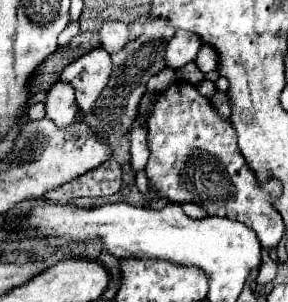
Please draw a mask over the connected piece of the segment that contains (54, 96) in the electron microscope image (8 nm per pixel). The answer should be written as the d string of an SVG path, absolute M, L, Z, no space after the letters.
M54 83L46 93L46 117L50 117L58 127L66 127L76 121L78 105L74 101L74 89L68 83Z

